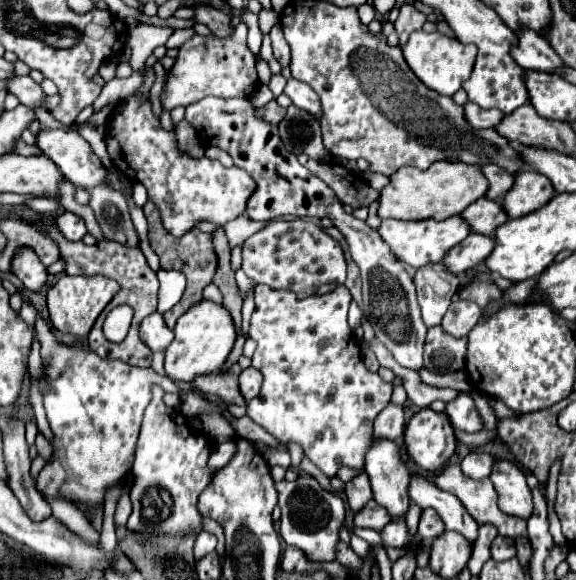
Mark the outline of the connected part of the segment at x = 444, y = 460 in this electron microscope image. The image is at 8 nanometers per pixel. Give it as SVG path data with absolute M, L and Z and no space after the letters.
M430 408L412 416L404 430L404 444L410 458L422 470L442 470L456 454L456 434L444 412Z

